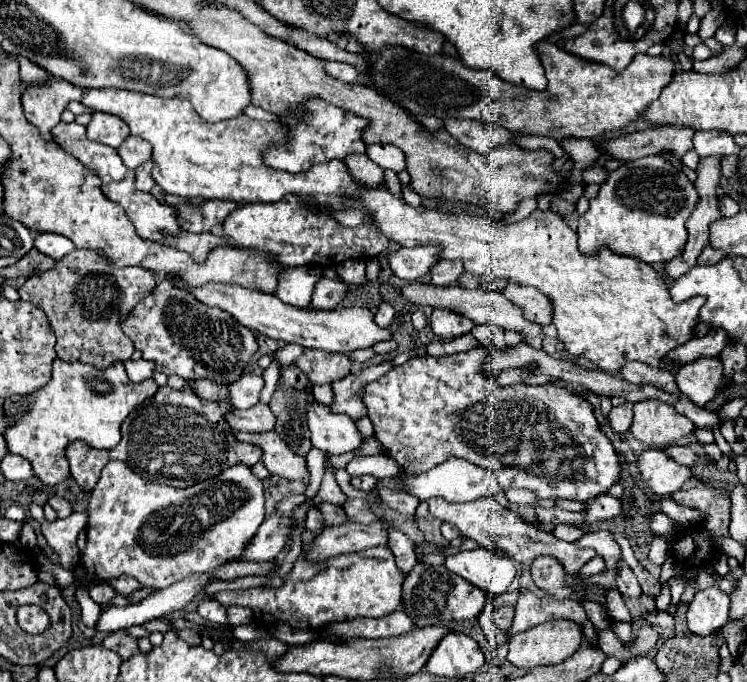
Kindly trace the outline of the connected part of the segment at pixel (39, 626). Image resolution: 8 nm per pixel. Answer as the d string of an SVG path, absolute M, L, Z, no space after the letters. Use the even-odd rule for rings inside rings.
M20 606L16 618L22 630L26 630L28 634L42 634L50 624L48 614L38 606Z

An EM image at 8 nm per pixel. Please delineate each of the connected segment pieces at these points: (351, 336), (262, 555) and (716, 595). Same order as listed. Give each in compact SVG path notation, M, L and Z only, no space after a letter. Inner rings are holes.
M174 280L174 284L190 290L202 304L222 308L224 312L232 314L242 326L258 334L264 334L274 340L294 342L304 348L318 348L326 352L352 352L358 348L370 348L380 340L390 340L390 330L378 328L368 308L334 308L326 312L324 310L316 312L316 310L302 310L296 306L288 306L274 294L264 294L238 284L206 282L204 286L198 288L190 288L180 280Z
M302 494L300 496L288 496L286 500L282 500L278 504L276 512L268 520L264 520L264 524L258 528L256 536L244 546L244 552L240 558L236 558L236 562L268 562L268 560L274 560L286 544L288 532L284 528L288 526L288 518L290 518L292 510L300 502L302 502Z
M716 586L700 590L688 604L686 612L688 630L698 636L714 634L728 622L728 612L730 612L730 596L726 592L722 592Z

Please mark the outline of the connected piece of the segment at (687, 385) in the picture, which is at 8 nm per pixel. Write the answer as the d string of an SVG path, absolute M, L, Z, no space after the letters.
M700 358L676 370L676 384L694 404L704 406L716 396L718 386L726 384L722 378L722 364L718 358Z

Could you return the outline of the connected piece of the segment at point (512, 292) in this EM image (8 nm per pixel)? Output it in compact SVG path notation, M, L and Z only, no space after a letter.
M508 284L502 294L516 306L522 308L526 320L534 324L550 324L550 302L546 302L544 294L538 294L534 288Z

